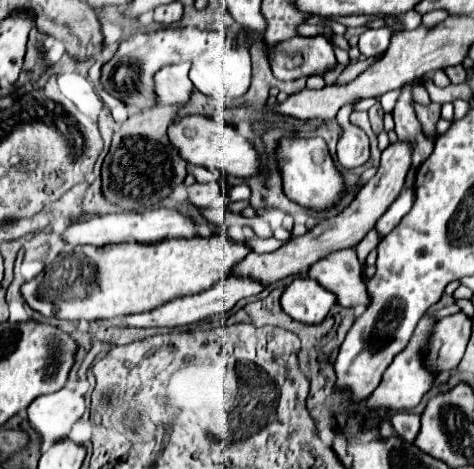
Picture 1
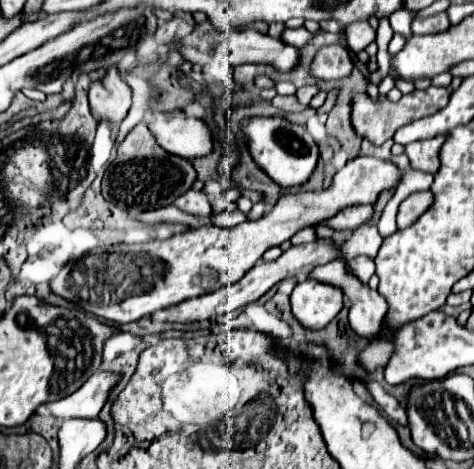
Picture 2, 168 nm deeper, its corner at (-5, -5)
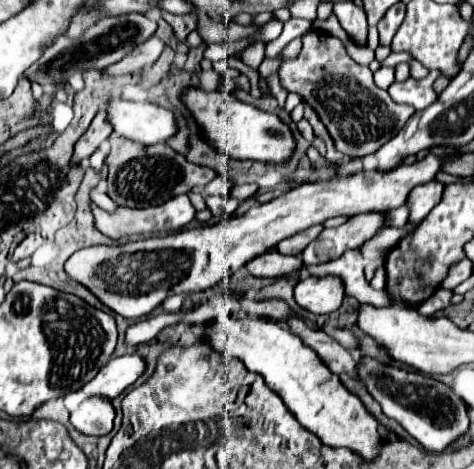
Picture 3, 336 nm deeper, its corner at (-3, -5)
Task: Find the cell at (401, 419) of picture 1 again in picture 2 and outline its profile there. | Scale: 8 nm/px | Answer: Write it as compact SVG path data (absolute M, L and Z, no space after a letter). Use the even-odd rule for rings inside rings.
M368 381L366 383L366 389L370 391L370 395L374 397L374 401L378 403L378 407L390 417L390 419L394 419L396 423L400 423L400 425L408 425L408 417L406 417L406 407L398 401L398 399L394 399L392 395L388 395L376 381Z

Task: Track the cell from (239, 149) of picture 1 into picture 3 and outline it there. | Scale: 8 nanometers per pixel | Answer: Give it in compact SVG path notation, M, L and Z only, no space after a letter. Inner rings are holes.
M110 99L106 113L114 133L142 145L166 143L176 133L172 111L152 103Z

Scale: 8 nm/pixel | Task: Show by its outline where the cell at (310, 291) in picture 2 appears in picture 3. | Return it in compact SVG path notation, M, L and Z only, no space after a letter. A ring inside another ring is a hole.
M306 277L294 287L294 297L300 307L324 315L332 313L342 305L344 281L340 277Z

